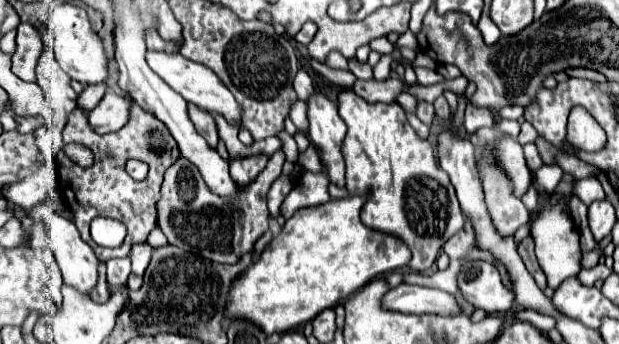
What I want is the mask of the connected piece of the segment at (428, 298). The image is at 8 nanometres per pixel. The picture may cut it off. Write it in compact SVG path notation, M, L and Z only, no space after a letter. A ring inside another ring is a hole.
M395 286L383 296L383 308L405 314L437 314L437 316L459 316L461 308L455 298L437 288L425 286Z

